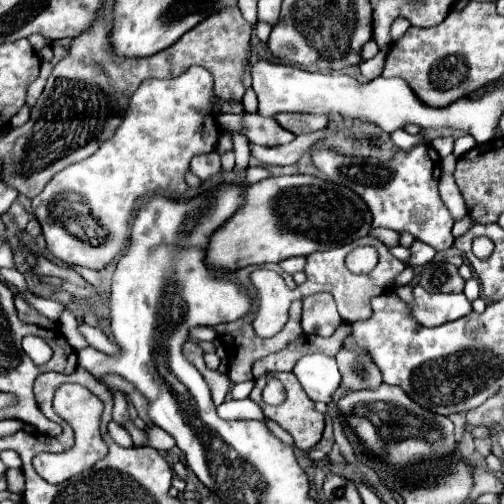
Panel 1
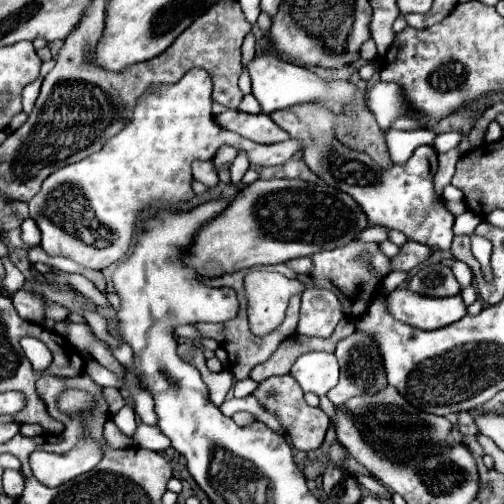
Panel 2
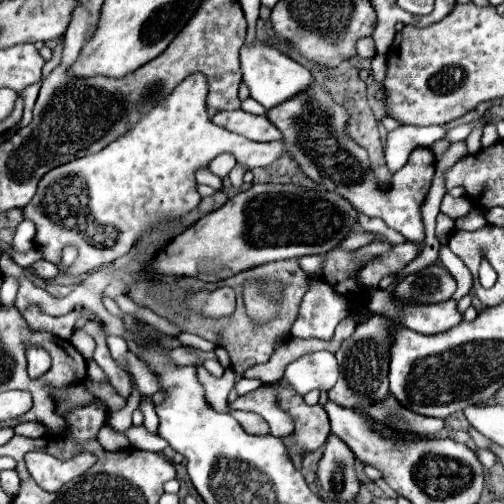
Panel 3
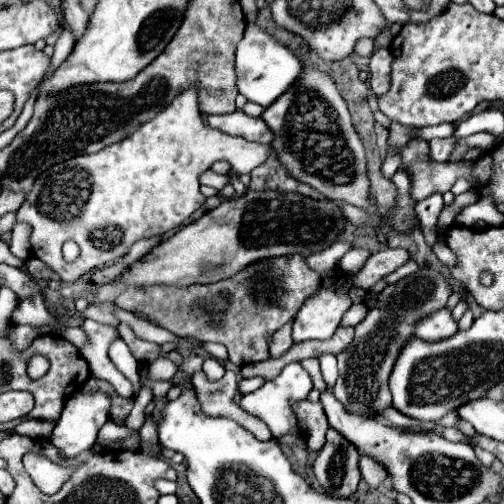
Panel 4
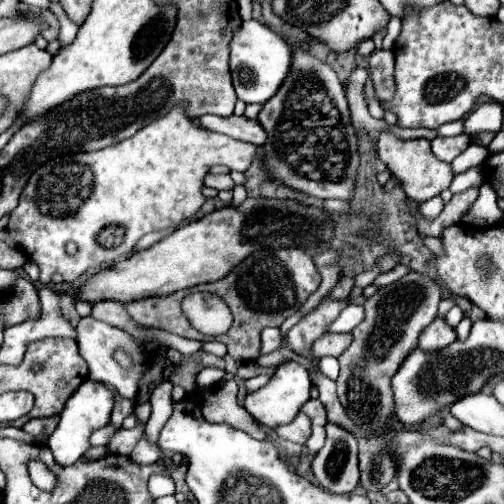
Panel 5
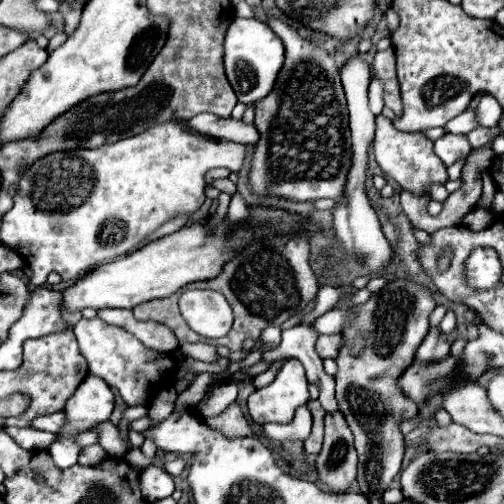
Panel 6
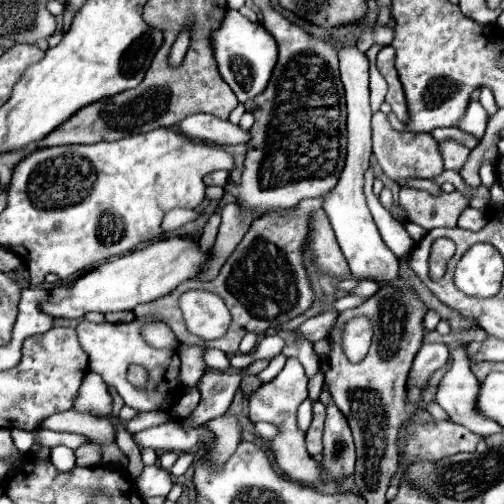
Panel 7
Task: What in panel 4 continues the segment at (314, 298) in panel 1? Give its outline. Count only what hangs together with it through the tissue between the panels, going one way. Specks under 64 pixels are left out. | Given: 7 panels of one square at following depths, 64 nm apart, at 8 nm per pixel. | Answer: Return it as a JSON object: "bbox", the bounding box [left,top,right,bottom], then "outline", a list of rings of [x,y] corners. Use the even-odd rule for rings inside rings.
{"bbox":[292,286,352,342],"outline":[[[320,286],[298,310],[292,326],[294,342],[304,342],[310,338],[330,338],[344,312],[352,306],[348,294],[340,294],[334,288]]]}

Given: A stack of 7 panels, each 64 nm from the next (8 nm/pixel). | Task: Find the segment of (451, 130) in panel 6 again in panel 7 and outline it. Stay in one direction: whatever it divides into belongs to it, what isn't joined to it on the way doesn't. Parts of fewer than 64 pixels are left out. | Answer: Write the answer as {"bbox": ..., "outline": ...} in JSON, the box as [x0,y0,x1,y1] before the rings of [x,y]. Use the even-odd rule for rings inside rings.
{"bbox":[458,102,488,138],"outline":[[[470,102],[464,118],[458,124],[458,128],[474,134],[476,138],[482,138],[484,130],[486,130],[486,122],[488,122],[488,116],[486,116],[486,110],[482,108],[482,104],[480,102]]]}

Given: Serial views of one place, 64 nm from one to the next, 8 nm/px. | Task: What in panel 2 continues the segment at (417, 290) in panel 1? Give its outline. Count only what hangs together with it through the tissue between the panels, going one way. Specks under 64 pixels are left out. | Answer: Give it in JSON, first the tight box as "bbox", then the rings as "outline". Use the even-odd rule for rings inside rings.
{"bbox":[384,288,466,330],"outline":[[[398,288],[390,294],[384,294],[388,296],[388,308],[390,312],[398,318],[398,320],[404,320],[416,328],[422,328],[422,330],[434,330],[434,328],[442,328],[446,324],[452,324],[456,320],[460,320],[464,314],[466,314],[466,304],[462,300],[460,294],[456,296],[446,296],[446,298],[432,298],[432,296],[420,296],[412,290],[406,290],[406,288]]]}

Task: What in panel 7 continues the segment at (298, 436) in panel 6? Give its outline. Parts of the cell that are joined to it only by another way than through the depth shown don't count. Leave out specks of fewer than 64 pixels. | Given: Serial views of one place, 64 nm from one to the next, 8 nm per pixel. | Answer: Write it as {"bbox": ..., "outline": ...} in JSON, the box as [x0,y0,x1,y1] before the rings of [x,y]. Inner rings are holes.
{"bbox":[254,400,312,440],"outline":[[[306,400],[300,408],[298,408],[298,428],[302,430],[302,432],[306,432],[308,430],[308,426],[310,426],[310,422],[312,422],[312,400]],[[258,422],[258,424],[254,424],[256,426],[256,436],[258,438],[266,438],[266,440],[272,440],[274,436],[276,436],[276,432],[278,432],[278,428],[274,426],[274,424],[268,424],[268,422]]]}

